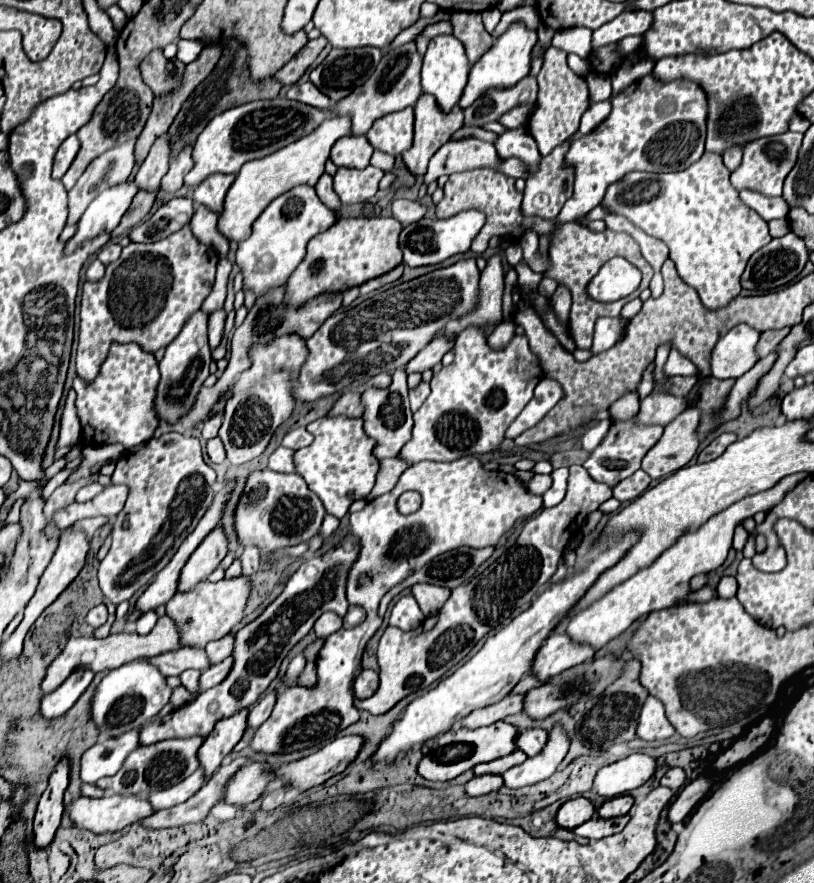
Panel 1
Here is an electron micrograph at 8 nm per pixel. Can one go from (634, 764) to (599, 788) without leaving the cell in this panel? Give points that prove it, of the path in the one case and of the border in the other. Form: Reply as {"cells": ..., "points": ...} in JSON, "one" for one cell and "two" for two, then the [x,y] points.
{"cells":"one","points":[[616,778]]}

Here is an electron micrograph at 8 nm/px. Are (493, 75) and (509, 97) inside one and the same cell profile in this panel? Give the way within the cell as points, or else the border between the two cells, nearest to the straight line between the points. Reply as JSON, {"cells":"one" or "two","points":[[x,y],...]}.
{"cells":"two","points":[[462,109],[466,109],[477,99],[480,99],[485,94],[485,91],[511,88],[519,84],[522,78],[529,75]]}

